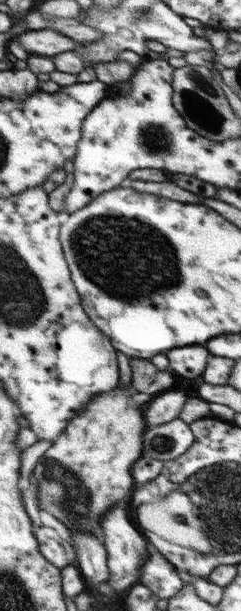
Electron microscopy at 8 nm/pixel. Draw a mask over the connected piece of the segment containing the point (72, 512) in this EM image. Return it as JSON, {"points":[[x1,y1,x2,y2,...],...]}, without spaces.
{"points":[[114,388,110,392,98,393,96,397,84,405,84,409,68,421,66,429,54,440,52,446,46,450,41,466,33,470,34,480,38,484,38,506,52,514,58,522,62,522,70,532,82,531,96,535,95,526,100,525,100,517,116,503,124,500,132,492,134,477,132,466,143,456,142,440,146,422,144,422,144,408,132,400,136,392,130,388]]}

